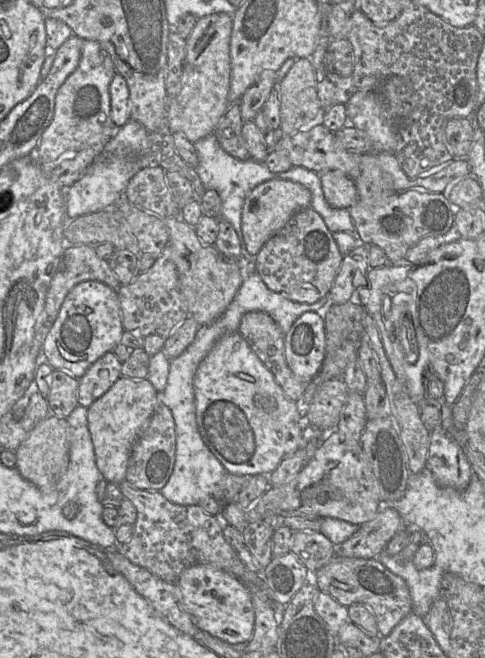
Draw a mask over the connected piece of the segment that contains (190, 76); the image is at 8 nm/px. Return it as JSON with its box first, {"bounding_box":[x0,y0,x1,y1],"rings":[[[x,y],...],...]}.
{"bounding_box":[167,13,233,144],"rings":[[[214,13],[199,18],[191,34],[186,39],[181,90],[175,97],[168,98],[167,125],[172,133],[182,132],[193,144],[209,134],[214,134],[216,126],[230,106],[228,93],[231,78],[230,38],[232,27],[233,18],[230,15]]]}

